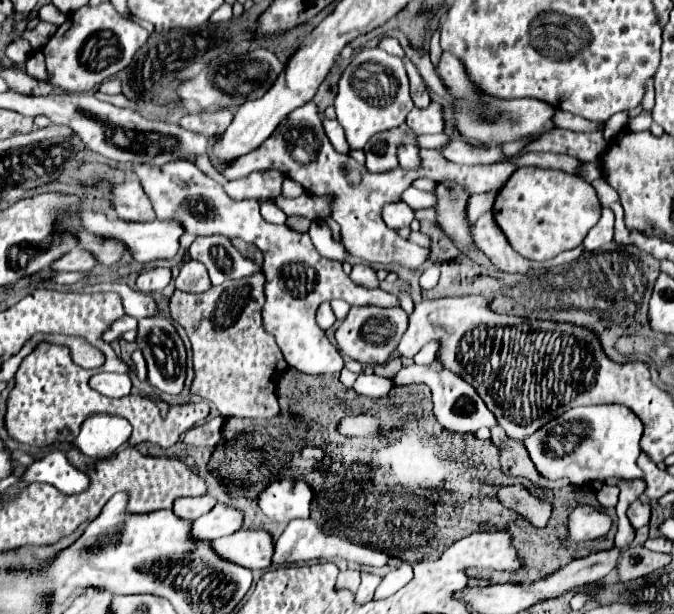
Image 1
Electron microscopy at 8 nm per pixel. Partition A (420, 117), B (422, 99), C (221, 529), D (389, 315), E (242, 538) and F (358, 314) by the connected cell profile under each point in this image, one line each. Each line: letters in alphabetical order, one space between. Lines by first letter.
A
B
C
D F
E

